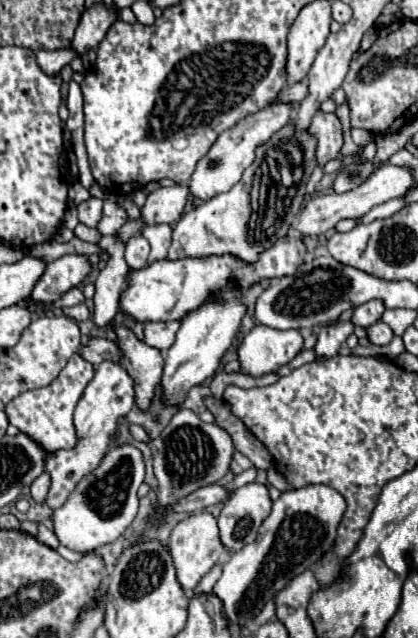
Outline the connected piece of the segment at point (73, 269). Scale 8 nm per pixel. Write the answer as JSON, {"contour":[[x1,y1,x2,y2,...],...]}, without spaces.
{"contour":[[63,256,47,264,47,272,39,278,41,282,35,286,31,298,37,302,55,302,65,292,83,282,83,278,91,272,87,256]]}

